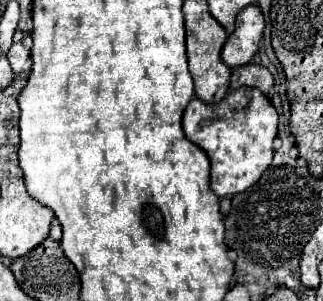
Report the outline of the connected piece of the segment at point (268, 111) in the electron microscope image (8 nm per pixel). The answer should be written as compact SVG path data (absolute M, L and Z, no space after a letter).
M238 88L226 94L218 104L206 104L194 98L184 110L184 134L202 148L210 160L210 188L216 196L234 196L260 180L272 164L274 138L278 134L278 112L272 102L256 88Z

